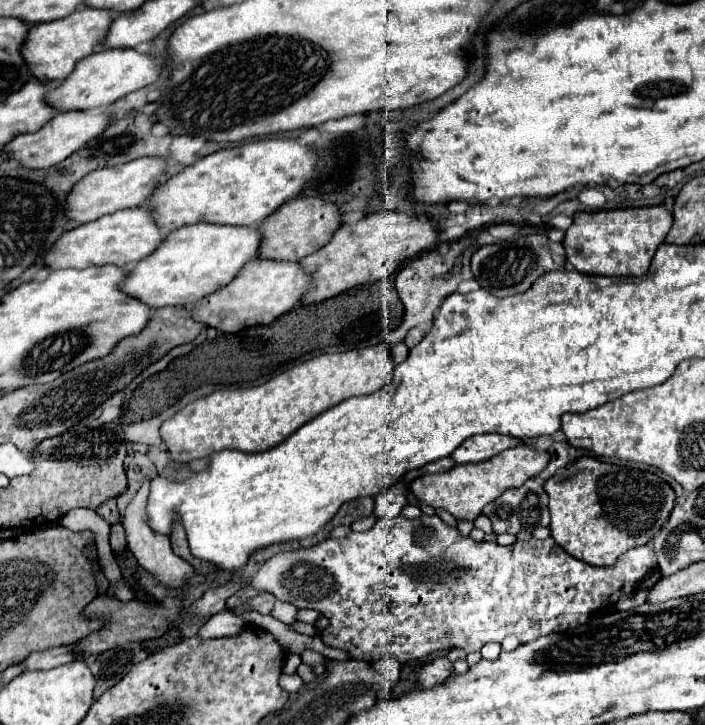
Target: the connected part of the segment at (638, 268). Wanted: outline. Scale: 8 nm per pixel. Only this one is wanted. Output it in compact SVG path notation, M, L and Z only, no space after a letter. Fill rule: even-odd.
M665 205L639 207L639 209L603 209L603 211L579 211L573 217L573 225L567 229L563 247L565 257L573 269L581 273L601 275L647 275L651 259L657 247L665 241L673 225L673 215Z

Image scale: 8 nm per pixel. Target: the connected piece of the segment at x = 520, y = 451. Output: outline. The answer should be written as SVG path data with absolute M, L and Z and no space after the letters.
M521 443L513 449L507 449L499 455L495 455L493 459L483 461L483 463L455 465L447 473L423 475L423 477L419 477L411 483L411 491L419 501L423 501L423 503L427 503L435 509L441 507L441 509L449 511L455 519L473 521L487 503L491 503L493 499L503 495L507 489L519 487L527 479L539 475L547 467L547 463L549 463L549 453L547 451L537 451L535 447L529 447L527 443Z

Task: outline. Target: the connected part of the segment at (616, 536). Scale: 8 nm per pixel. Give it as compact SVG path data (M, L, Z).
M579 457L571 467L553 475L545 483L551 513L551 537L575 559L583 559L595 567L611 567L625 551L645 545L669 519L675 505L675 491L667 481L651 471L601 463L595 457Z

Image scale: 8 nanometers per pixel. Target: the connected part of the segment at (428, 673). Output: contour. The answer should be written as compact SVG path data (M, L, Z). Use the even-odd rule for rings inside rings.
M441 657L423 665L417 673L417 681L419 681L419 687L429 689L445 683L451 677L451 673L453 673L453 663L447 657Z

